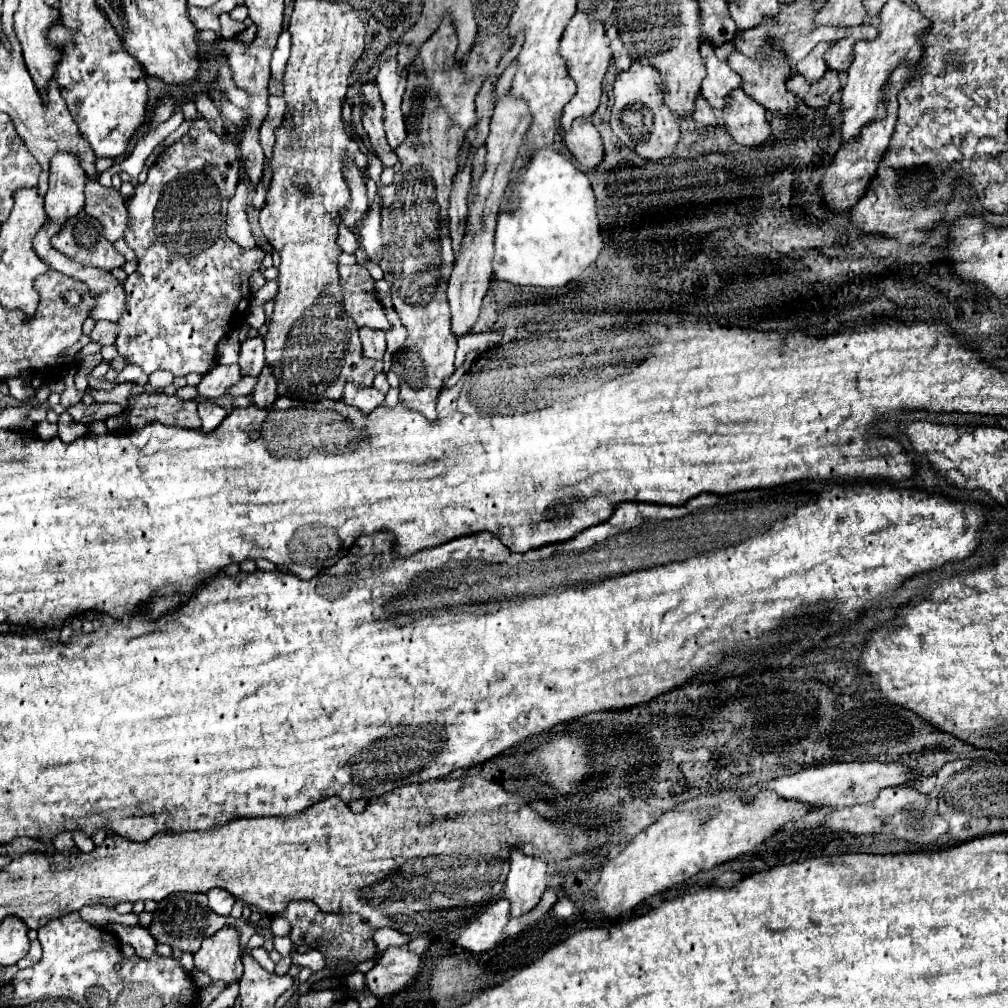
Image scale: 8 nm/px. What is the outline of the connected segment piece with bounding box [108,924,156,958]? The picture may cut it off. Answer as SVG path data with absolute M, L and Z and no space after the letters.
M110 924L108 926L122 944L132 944L136 948L136 954L142 958L148 958L156 952L156 940L154 936L142 928L142 926L122 926L122 924Z

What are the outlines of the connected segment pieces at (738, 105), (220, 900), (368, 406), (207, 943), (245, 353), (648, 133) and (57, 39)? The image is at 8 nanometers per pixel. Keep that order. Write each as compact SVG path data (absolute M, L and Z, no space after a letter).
M742 90L732 92L728 104L724 106L724 128L736 144L748 148L764 144L772 134L764 108L760 108Z
M214 888L208 892L208 906L220 916L228 916L234 906L234 896L222 888Z
M348 384L348 388L344 388L344 402L360 408L362 414L370 414L384 402L384 394L376 388L352 388L352 384Z
M222 928L214 936L202 942L200 950L194 954L194 964L198 970L206 972L212 980L234 982L242 976L240 958L240 932L236 928Z
M260 336L250 338L242 344L240 350L240 374L242 376L258 376L264 368L264 340Z
M636 60L630 70L620 72L616 78L610 128L620 138L620 142L634 150L642 160L660 162L664 158L670 158L680 140L680 120L676 120L676 116L668 112L662 98L664 92L660 84L660 74L656 74L656 68L640 64L640 60Z
M58 22L58 24L54 24L54 26L50 28L50 40L52 40L54 44L62 46L62 42L66 42L66 40L70 40L70 38L72 38L72 32L66 30L62 22Z

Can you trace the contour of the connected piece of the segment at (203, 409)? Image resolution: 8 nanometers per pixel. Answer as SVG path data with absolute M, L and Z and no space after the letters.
M210 400L198 402L198 416L202 420L202 430L204 432L212 432L226 418L226 414L228 412L222 406L218 406L216 402L210 402Z

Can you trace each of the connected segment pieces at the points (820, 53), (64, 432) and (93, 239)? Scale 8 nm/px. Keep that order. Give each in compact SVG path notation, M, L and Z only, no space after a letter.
M820 42L820 44L808 54L808 58L804 58L802 62L796 64L796 74L804 76L810 84L816 82L816 80L820 80L820 78L824 76L824 72L828 70L828 64L826 64L826 60L824 60L824 52L826 52L828 46L830 46L828 42Z
M62 412L62 414L58 416L58 436L60 436L66 444L70 444L70 442L74 442L76 438L82 438L82 436L86 436L86 434L88 434L88 428L86 428L84 424L78 424L78 422L70 420L70 418L68 418L68 412Z
M86 212L72 218L66 230L52 238L52 246L80 264L92 264L104 270L120 268L126 262L124 256L114 250L112 242L102 236L100 222Z

